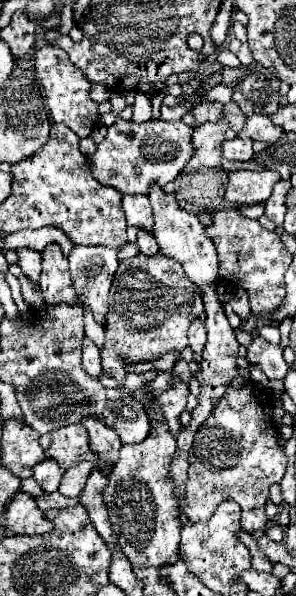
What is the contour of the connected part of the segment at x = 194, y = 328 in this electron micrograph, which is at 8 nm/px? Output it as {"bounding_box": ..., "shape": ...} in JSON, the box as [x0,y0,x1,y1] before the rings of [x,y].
{"bounding_box":[188,320,206,354],"shape":[[[194,320],[190,330],[188,330],[188,338],[190,338],[190,348],[196,352],[196,354],[202,354],[204,350],[204,344],[206,344],[206,330],[204,330],[204,324],[202,320]]]}

